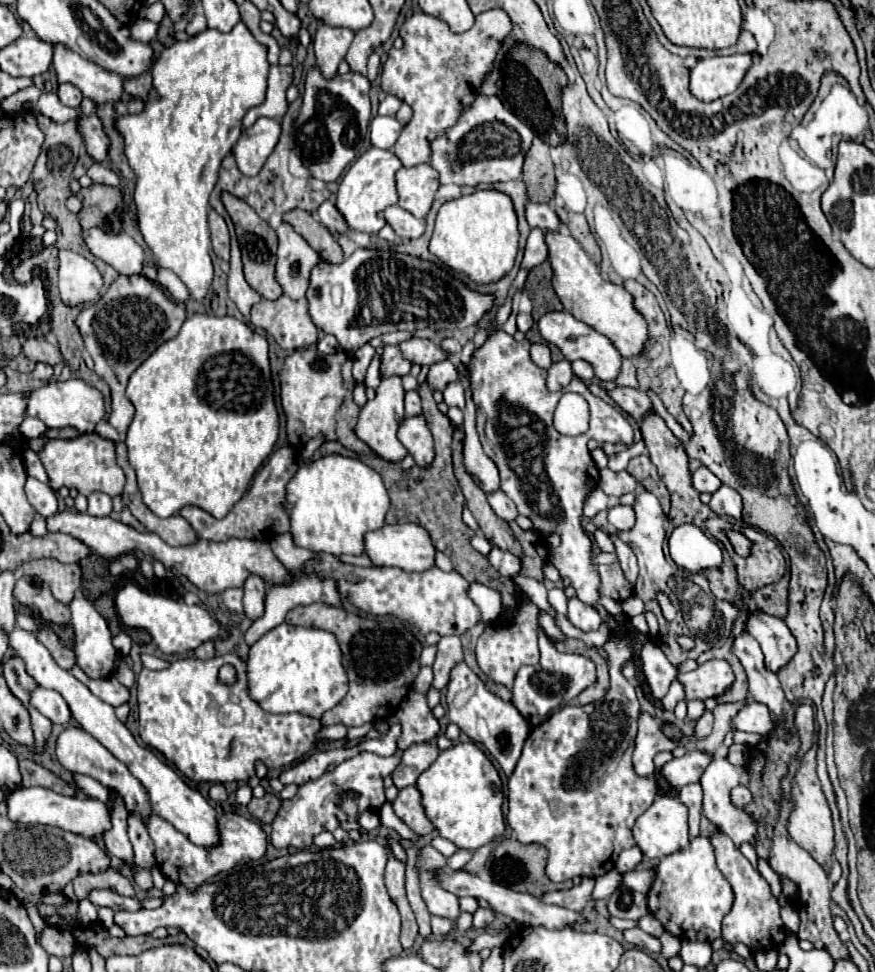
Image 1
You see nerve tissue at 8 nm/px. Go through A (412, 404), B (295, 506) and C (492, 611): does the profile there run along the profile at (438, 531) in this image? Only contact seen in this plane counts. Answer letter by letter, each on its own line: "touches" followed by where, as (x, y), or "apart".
A: touches (420, 400)
B: touches (382, 482)
C: touches (491, 589)

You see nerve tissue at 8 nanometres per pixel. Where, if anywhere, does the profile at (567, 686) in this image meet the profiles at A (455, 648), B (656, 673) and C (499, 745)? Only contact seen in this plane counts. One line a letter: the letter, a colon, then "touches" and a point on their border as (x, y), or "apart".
A: apart
B: apart
C: touches (521, 714)

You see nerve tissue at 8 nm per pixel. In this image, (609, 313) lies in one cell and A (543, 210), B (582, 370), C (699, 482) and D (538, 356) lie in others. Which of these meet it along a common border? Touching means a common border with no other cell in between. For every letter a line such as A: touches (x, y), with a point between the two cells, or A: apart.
A: touches (553, 231)
B: apart
C: apart
D: apart

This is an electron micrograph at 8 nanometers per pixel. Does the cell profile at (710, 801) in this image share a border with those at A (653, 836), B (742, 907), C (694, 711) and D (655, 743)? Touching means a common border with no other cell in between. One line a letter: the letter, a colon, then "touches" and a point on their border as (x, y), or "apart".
A: apart
B: touches (728, 838)
C: apart
D: apart

